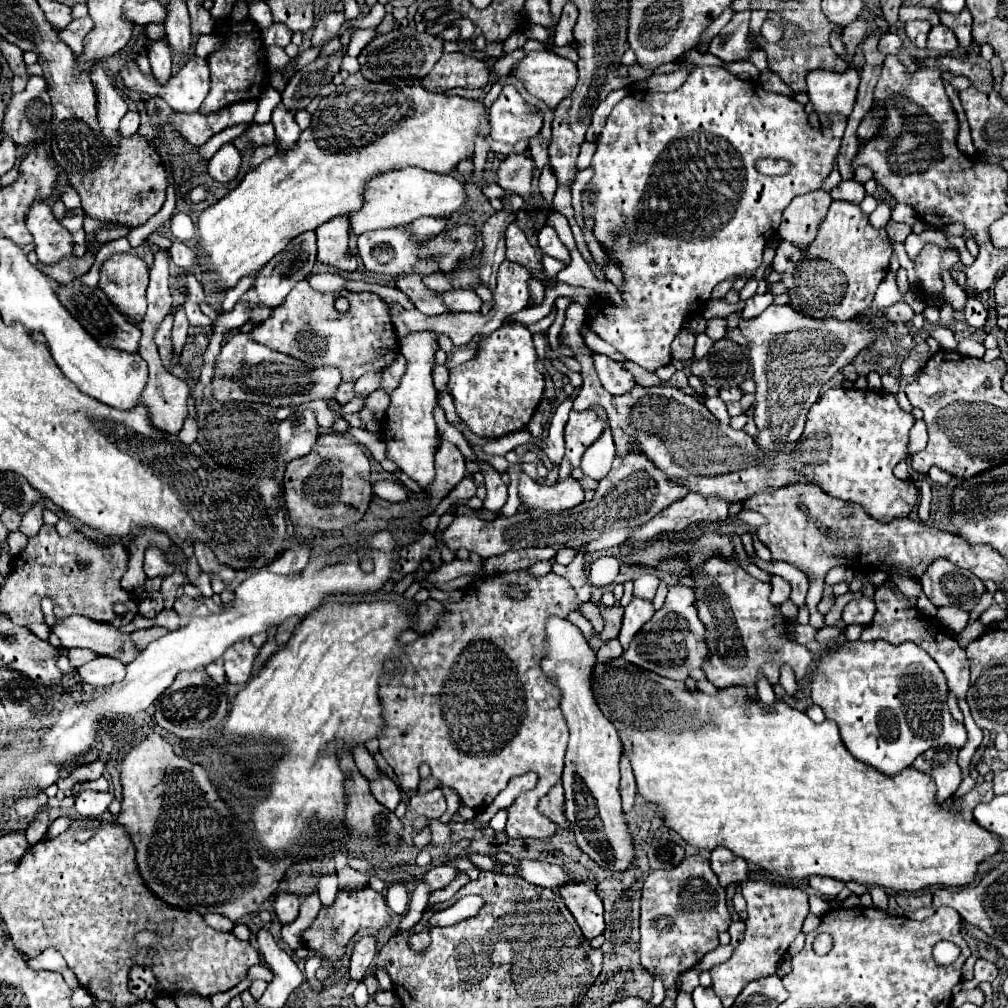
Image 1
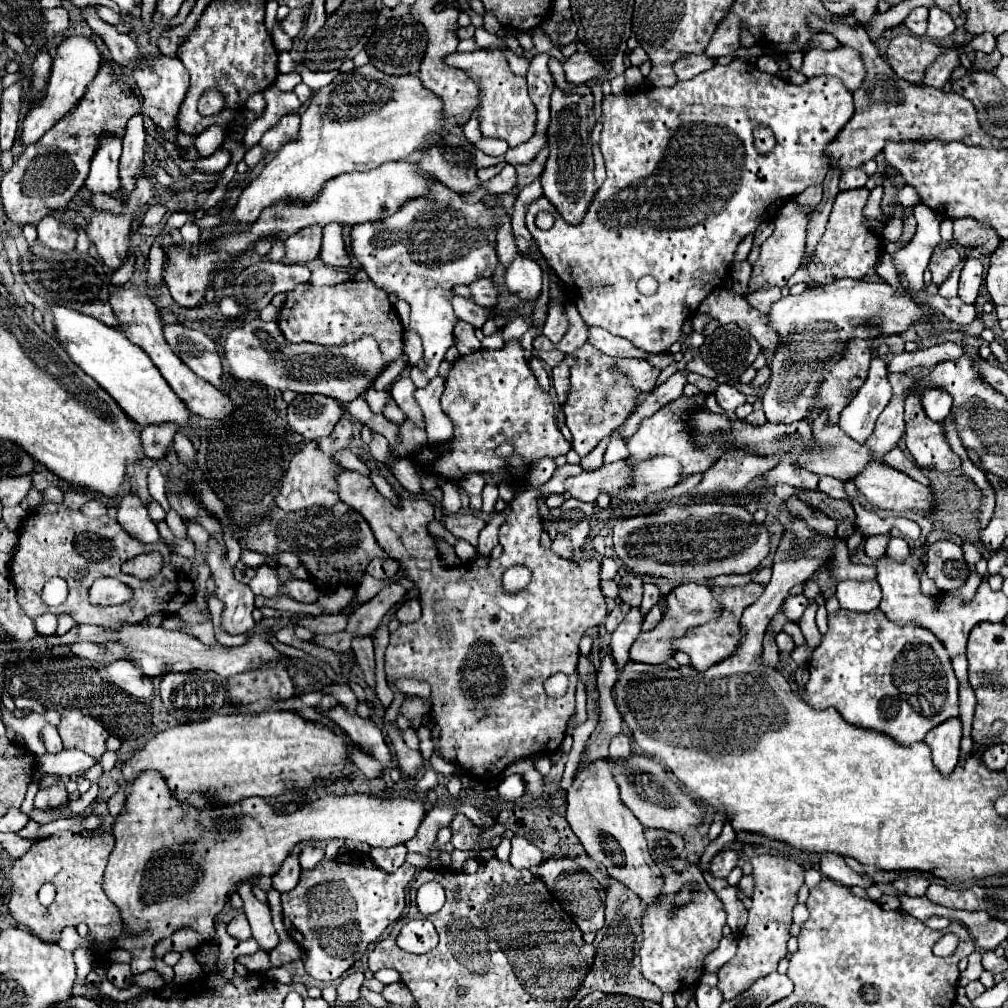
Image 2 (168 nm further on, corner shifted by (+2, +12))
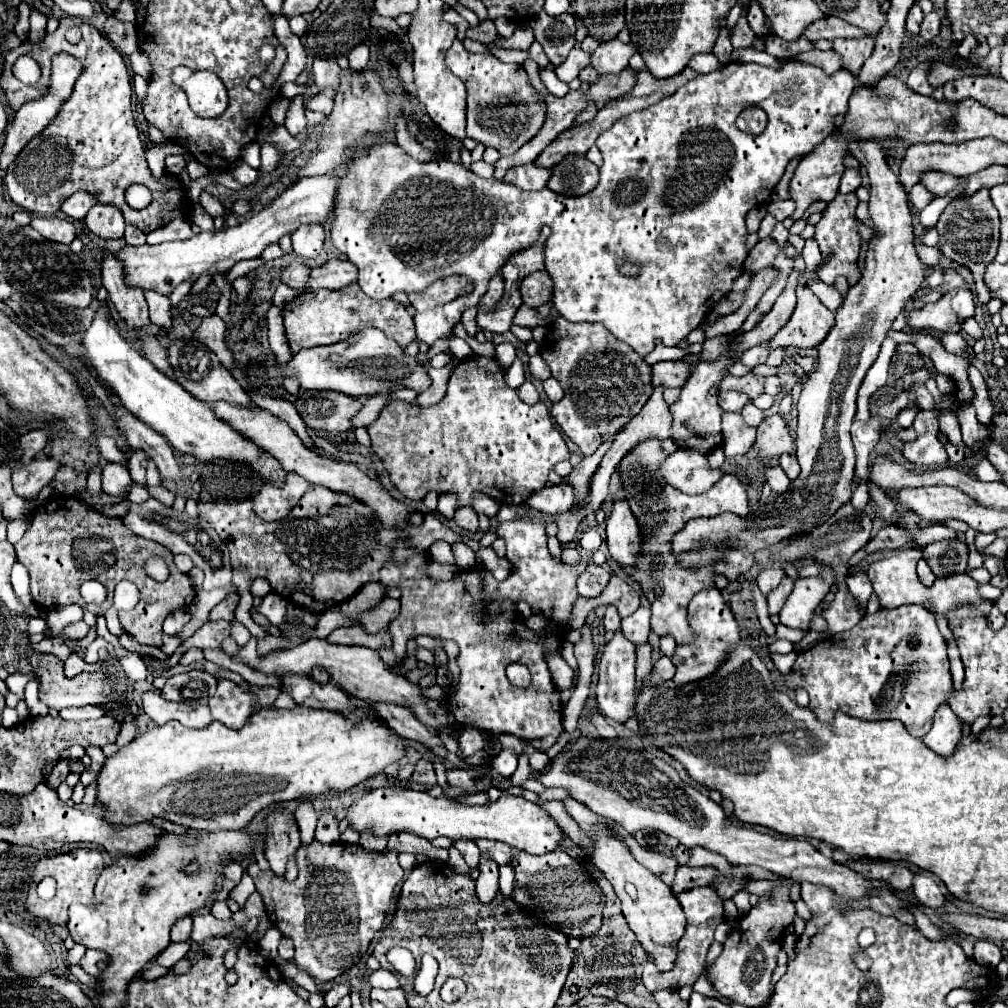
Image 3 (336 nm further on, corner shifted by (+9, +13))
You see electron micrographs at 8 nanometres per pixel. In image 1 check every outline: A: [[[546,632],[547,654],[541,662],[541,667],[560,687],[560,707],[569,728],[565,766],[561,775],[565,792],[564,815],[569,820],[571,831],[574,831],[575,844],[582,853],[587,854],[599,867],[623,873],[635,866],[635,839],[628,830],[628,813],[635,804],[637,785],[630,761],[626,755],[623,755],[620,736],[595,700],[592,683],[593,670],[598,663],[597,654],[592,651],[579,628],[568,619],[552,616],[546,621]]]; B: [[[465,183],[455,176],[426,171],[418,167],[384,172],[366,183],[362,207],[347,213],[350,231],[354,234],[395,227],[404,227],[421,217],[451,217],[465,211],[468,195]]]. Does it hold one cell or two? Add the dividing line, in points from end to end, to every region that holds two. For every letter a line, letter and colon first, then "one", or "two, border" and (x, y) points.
A: two, border (623, 755), (618, 762), (620, 773), (618, 791), (622, 800), (621, 808), (627, 814)
B: one

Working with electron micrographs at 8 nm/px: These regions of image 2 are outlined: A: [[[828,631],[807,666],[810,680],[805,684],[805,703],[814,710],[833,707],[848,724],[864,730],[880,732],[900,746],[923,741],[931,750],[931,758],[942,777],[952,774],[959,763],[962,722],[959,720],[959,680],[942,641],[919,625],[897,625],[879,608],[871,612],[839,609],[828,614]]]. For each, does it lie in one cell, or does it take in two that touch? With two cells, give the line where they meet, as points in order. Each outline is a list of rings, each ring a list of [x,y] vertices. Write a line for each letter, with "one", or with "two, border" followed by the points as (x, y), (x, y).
A: two, border (958, 718), (950, 717), (932, 727), (925, 734), (923, 740)

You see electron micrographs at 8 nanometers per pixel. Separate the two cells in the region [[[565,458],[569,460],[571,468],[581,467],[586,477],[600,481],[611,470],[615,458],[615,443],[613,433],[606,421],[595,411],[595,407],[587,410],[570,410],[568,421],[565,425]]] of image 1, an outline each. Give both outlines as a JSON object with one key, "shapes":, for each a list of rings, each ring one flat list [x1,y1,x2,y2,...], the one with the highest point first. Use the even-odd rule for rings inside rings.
{"shapes":[[[595,407,587,410,570,410,565,425,565,458,569,460,571,468,581,467,581,458,587,448,594,444,604,433,606,421,595,411]],[[607,424,602,436,598,437,598,440,591,444,582,455,581,469,583,469,585,476,600,481,601,478,608,475,615,453,613,433,611,433,611,429]]]}

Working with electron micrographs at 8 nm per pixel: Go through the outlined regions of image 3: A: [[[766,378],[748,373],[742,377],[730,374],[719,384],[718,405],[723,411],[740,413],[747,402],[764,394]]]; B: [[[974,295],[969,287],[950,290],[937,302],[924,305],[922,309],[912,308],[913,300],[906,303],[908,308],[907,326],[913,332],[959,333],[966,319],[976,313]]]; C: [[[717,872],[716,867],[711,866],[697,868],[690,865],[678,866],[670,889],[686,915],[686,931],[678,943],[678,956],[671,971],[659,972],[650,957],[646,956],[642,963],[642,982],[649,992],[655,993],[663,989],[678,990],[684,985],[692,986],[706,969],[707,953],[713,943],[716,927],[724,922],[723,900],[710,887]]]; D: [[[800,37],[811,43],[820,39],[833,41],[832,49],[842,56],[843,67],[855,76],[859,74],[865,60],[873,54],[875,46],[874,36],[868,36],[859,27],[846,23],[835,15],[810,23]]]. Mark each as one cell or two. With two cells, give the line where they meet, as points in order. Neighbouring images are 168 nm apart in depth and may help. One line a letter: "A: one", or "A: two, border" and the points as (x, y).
A: two, border (720, 393), (727, 389), (738, 389), (750, 400)
B: one
C: two, border (709, 886), (695, 886), (675, 895)
D: two, border (866, 35), (856, 38), (839, 37), (834, 42)

